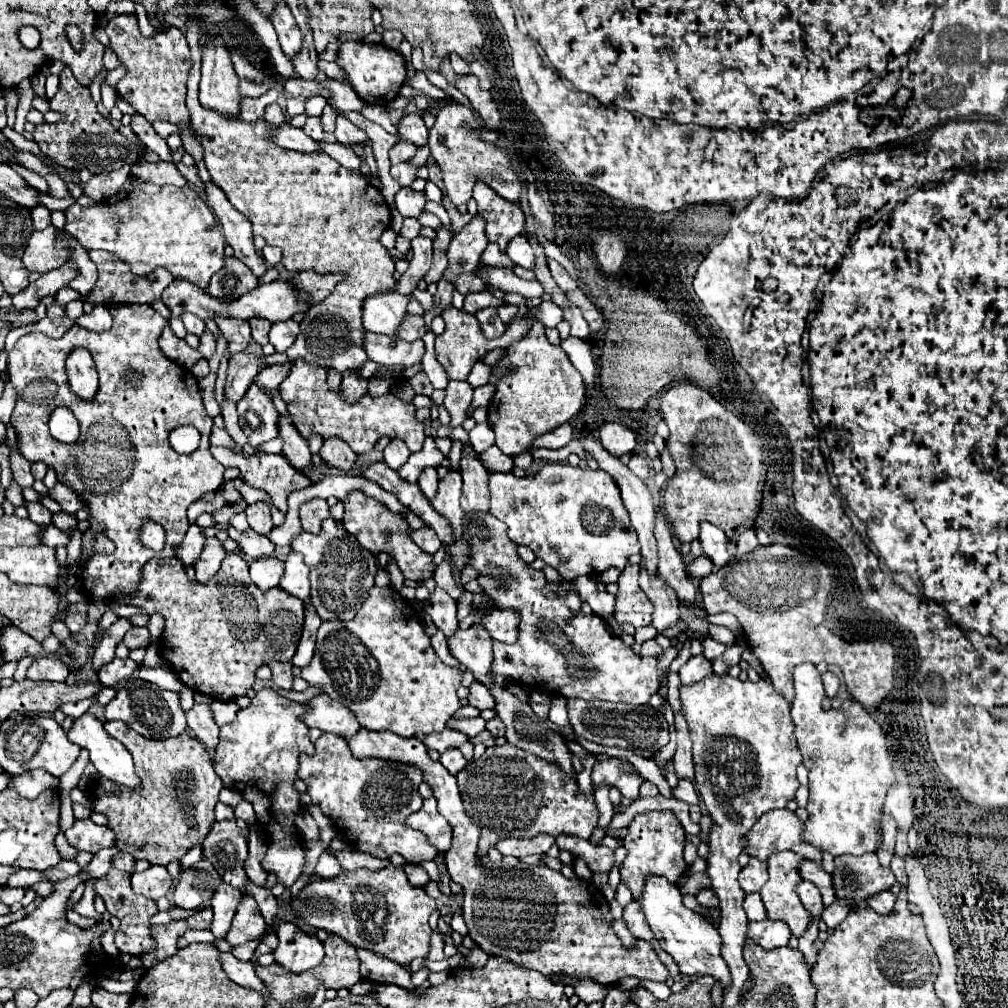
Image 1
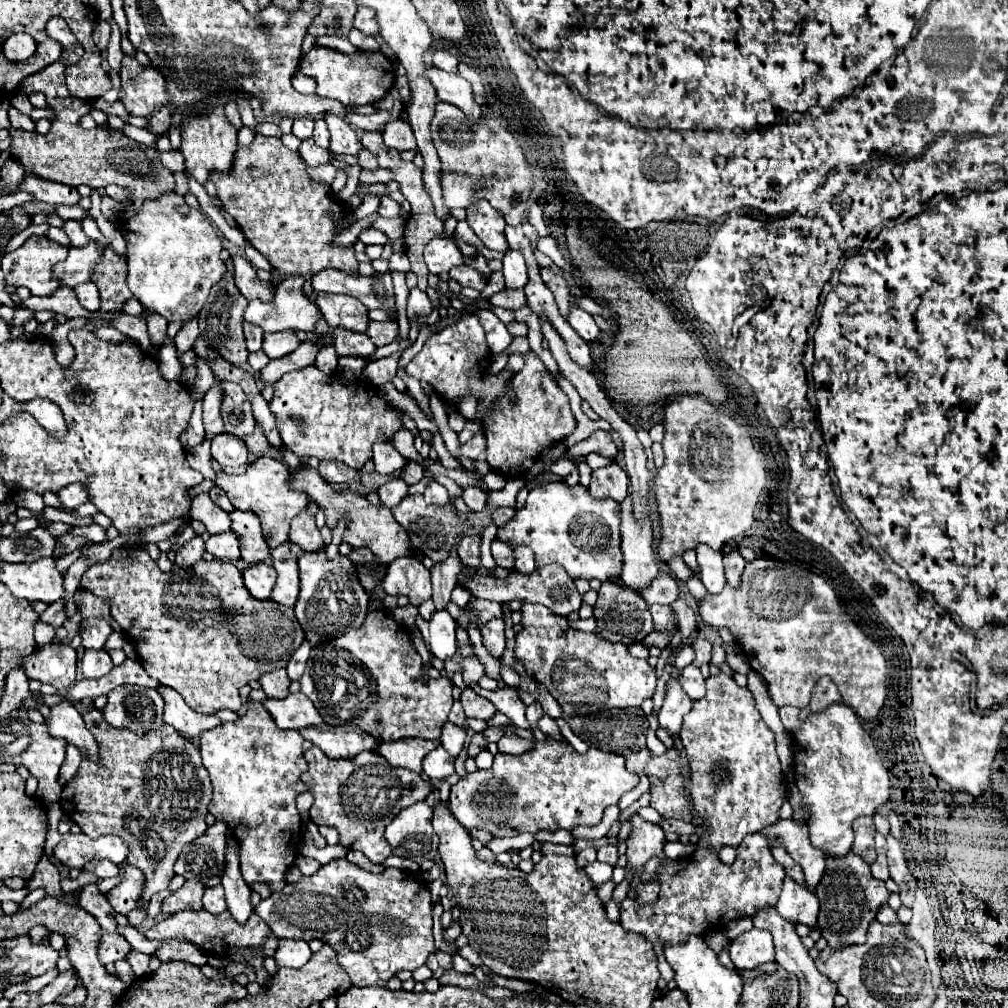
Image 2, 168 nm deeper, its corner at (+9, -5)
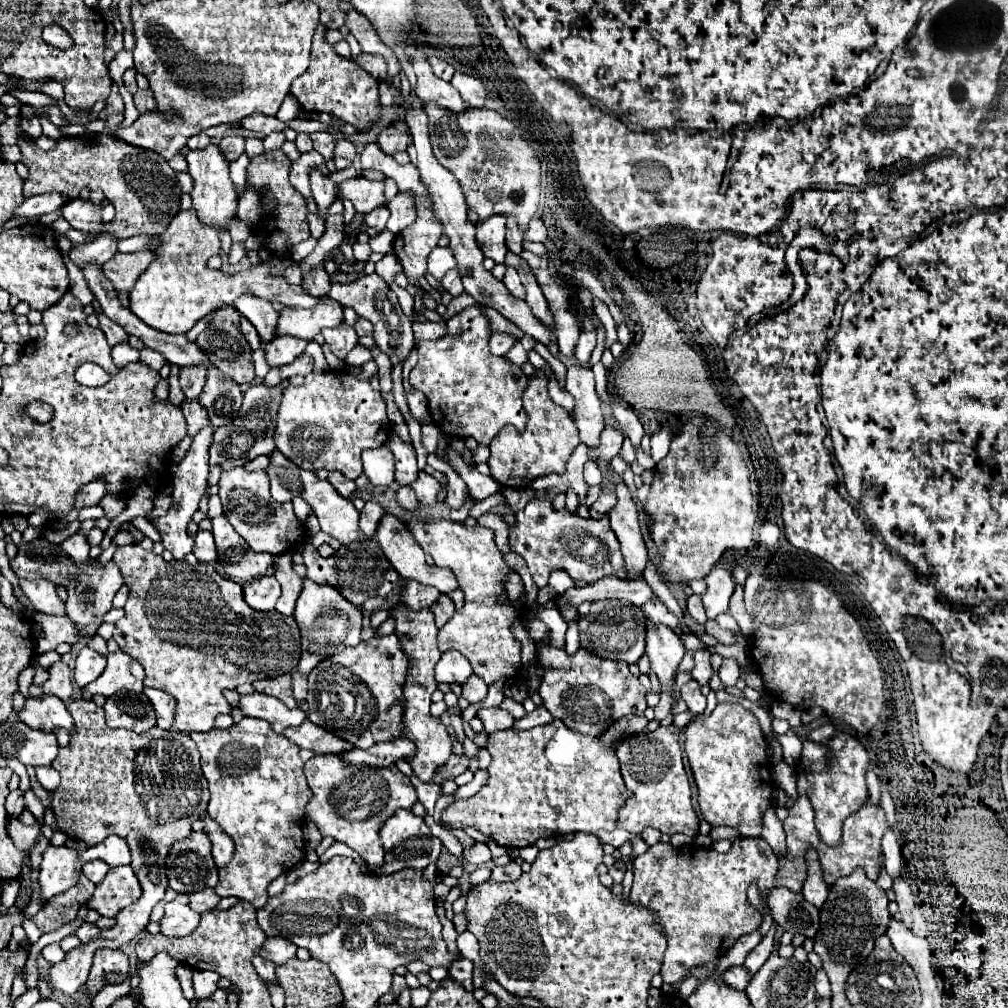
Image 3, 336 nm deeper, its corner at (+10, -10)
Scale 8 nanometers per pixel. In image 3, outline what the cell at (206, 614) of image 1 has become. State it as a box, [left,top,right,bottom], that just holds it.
[113,544,301,732]

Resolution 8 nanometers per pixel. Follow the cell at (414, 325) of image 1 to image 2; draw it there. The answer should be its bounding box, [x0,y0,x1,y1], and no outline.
[366,321,398,347]

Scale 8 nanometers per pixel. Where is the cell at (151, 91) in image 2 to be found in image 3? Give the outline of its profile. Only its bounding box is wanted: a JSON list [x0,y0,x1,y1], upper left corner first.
[135,90,155,114]

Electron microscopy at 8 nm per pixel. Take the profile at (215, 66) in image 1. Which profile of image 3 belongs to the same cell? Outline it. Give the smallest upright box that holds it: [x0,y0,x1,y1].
[187,146,237,230]

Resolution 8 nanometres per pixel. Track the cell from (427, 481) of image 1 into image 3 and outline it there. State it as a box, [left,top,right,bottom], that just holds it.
[385,434,417,486]

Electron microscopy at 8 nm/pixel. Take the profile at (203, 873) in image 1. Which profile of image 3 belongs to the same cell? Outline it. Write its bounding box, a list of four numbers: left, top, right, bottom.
[161,894,201,938]

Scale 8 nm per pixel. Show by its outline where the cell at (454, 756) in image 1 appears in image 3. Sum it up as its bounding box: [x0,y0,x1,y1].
[389,604,451,782]

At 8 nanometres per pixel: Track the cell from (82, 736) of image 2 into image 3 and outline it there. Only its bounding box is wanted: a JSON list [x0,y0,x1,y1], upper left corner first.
[17,694,73,732]

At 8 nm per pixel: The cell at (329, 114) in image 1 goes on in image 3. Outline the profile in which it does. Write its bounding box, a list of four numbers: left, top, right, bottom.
[311,132,335,158]

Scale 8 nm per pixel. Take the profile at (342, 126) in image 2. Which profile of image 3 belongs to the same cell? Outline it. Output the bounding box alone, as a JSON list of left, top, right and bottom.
[335,138,355,160]

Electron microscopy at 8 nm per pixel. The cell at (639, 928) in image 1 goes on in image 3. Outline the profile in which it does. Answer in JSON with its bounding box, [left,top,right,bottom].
[629,838,779,986]

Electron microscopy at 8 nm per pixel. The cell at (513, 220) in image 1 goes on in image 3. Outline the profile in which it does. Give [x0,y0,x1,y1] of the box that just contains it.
[477,214,507,264]

